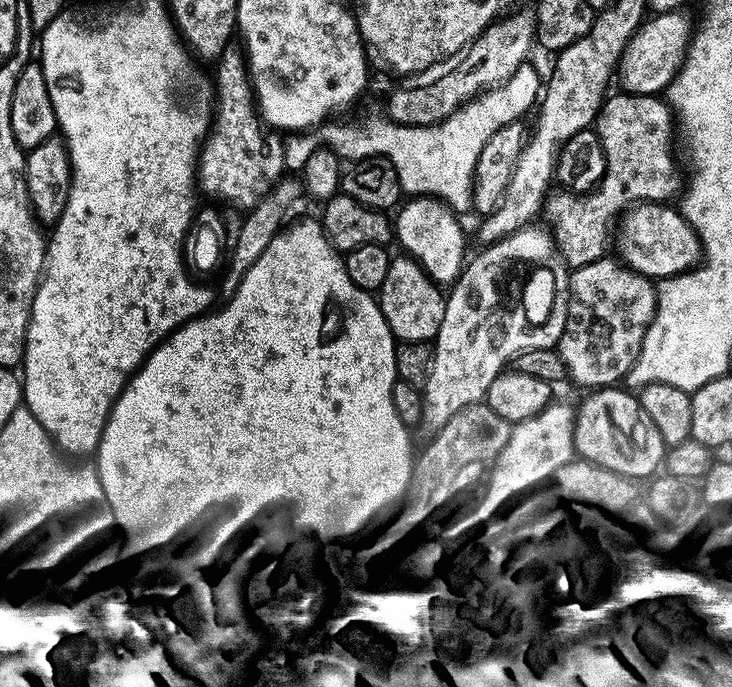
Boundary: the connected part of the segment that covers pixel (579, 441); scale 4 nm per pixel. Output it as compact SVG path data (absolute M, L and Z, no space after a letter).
M620 386L598 388L585 396L588 397L576 408L575 455L623 476L630 476L637 482L657 475L664 463L666 445L650 414L642 410L639 399Z

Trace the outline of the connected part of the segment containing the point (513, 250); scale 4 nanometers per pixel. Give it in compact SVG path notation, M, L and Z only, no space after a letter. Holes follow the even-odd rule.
M533 222L528 225L527 228L519 228L518 231L510 234L509 236L503 236L498 242L481 247L480 253L476 257L469 259L467 263L460 269L460 275L456 277L454 283L451 285L452 293L447 293L444 301L444 313L442 314L442 326L438 326L438 334L432 344L432 365L428 371L428 380L422 385L422 391L424 394L424 405L422 406L422 418L418 425L419 431L425 432L425 437L430 438L434 434L438 434L438 430L442 430L442 426L446 426L446 422L450 422L450 418L454 414L458 414L458 410L462 410L462 406L467 404L481 403L487 397L490 390L490 382L494 382L494 378L498 378L500 372L505 371L515 361L516 357L520 353L530 350L531 348L556 348L560 343L562 334L564 333L564 323L568 321L568 277L570 275L570 269L565 264L564 259L560 257L560 252L556 248L556 241L552 239L552 233L547 227L541 226L539 223ZM532 271L540 272L552 272L552 309L548 312L548 317L541 322L540 325L535 328L532 325L532 320L528 317L528 312L524 309L524 287L528 284L528 275Z

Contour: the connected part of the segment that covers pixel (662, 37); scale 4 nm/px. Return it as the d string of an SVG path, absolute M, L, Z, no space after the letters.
M687 11L658 12L649 15L630 38L626 50L620 55L618 65L619 87L635 96L660 96L678 74L692 40L693 21L688 21Z

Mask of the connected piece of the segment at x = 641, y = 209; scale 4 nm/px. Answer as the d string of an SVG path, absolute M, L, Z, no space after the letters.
M663 202L639 203L628 208L621 215L614 236L615 255L638 274L656 282L665 280L668 276L690 272L702 260L698 234L679 210L667 207L670 206Z

